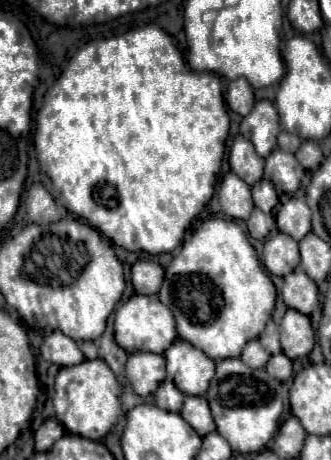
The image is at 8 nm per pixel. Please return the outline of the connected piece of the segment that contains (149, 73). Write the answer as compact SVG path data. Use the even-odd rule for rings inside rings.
M149 24L133 28L119 36L90 41L69 60L69 66L65 68L65 72L61 74L57 84L51 90L47 90L43 108L37 114L35 152L39 158L41 170L53 182L53 194L69 212L73 212L75 216L89 222L89 226L97 228L113 244L117 244L129 252L147 252L147 254L155 256L155 254L165 254L165 252L175 250L181 244L186 230L191 228L199 212L211 200L211 196L215 192L217 174L221 170L228 136L229 116L227 116L219 76L213 72L191 70L173 37L156 24Z

